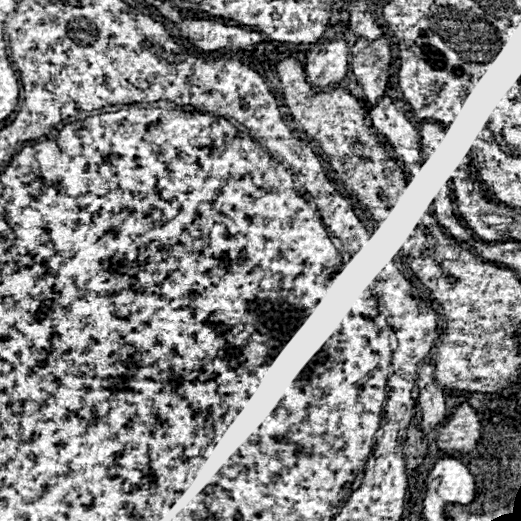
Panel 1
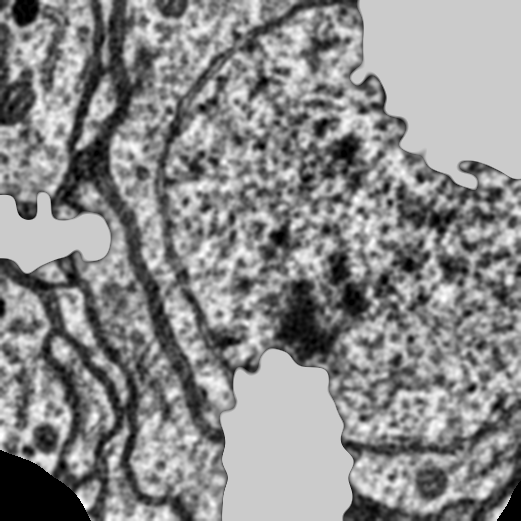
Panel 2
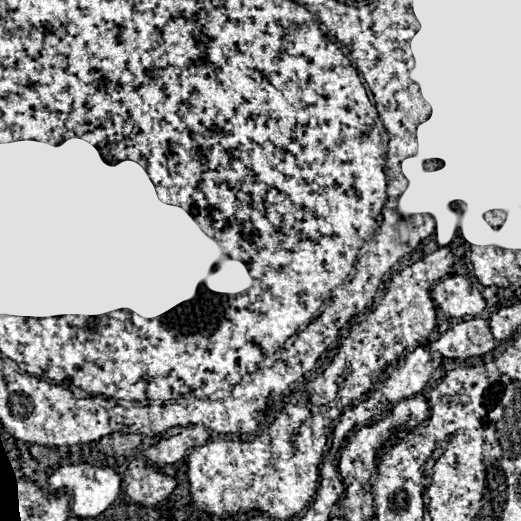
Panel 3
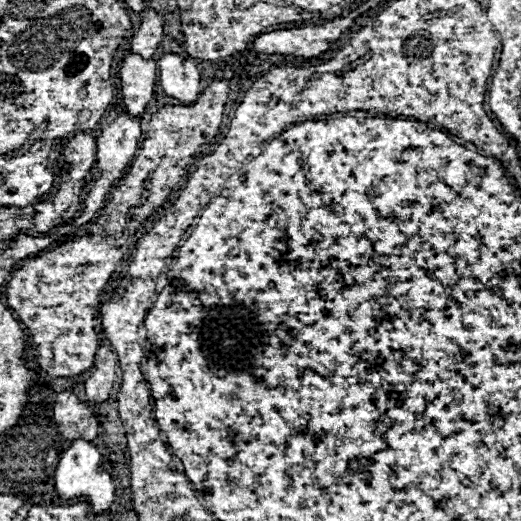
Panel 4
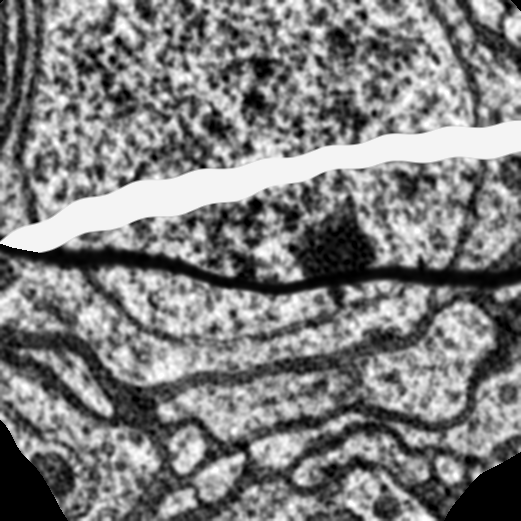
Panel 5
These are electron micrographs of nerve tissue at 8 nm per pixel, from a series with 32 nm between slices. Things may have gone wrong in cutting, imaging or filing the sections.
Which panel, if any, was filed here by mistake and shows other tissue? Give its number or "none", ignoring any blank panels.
none

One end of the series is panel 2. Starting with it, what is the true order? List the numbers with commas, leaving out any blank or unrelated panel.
2, 1, 3, 5, 4

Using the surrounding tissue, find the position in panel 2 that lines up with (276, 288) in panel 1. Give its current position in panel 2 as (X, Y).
(275, 300)

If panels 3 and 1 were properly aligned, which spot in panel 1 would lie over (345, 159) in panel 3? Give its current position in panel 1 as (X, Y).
(175, 149)

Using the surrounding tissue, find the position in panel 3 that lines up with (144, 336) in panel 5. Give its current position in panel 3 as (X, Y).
(391, 203)

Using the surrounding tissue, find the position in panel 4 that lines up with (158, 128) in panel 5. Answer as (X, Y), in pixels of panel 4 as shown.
(422, 278)

